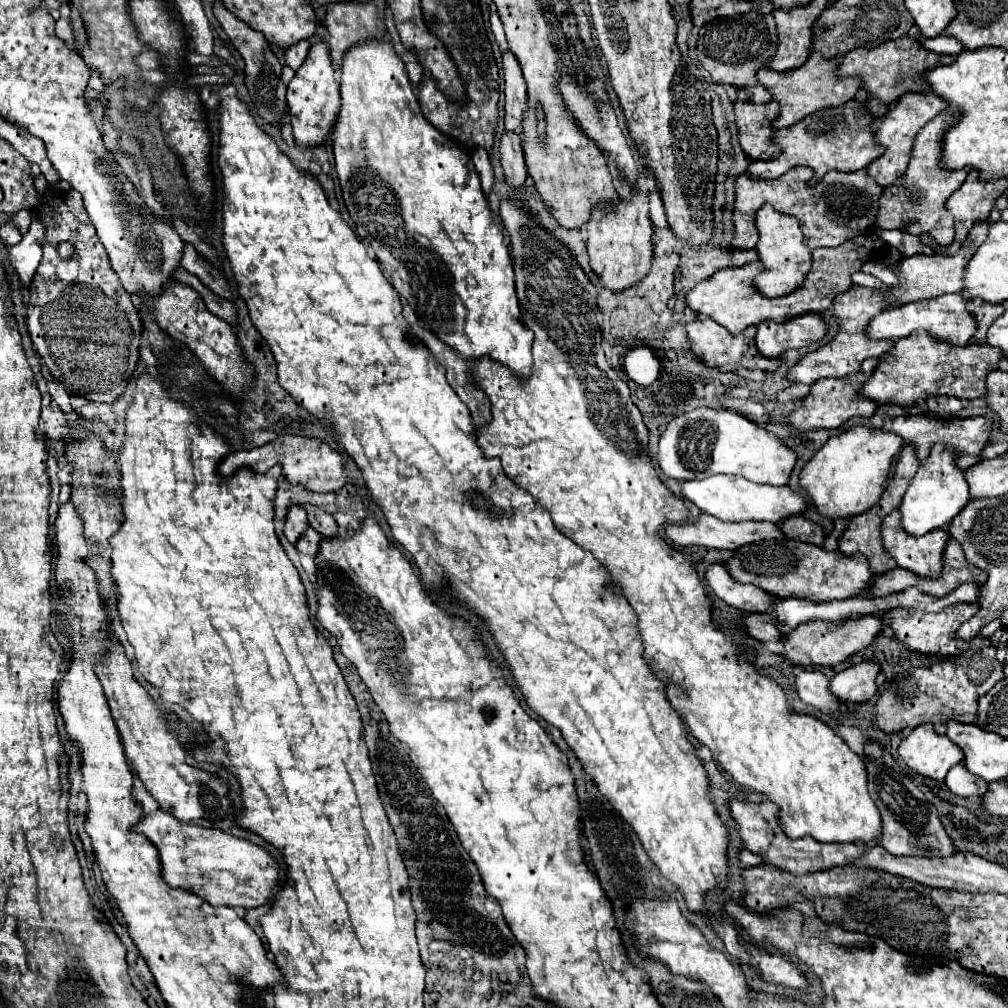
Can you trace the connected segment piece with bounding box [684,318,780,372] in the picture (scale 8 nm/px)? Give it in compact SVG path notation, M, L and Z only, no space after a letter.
M700 318L694 322L684 324L686 334L688 334L688 344L692 354L706 366L710 368L718 368L722 372L734 372L738 368L760 368L760 370L776 370L780 366L780 360L772 360L772 358L764 358L754 344L754 334L756 334L756 326L748 326L742 334L732 336L724 326L720 326L718 322L714 322L712 318Z

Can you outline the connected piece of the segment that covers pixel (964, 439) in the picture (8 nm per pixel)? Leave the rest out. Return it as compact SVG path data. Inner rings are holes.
M898 416L890 422L890 432L898 434L906 444L912 444L918 460L922 462L928 456L932 444L942 442L956 450L956 464L960 470L968 470L978 462L980 450L986 446L992 430L992 418L976 416L976 418L928 418L928 416Z

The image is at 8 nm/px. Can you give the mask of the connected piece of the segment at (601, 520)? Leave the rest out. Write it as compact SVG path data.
M502 198L500 218L512 244L510 252L522 318L534 332L534 366L528 378L518 378L492 358L468 360L472 364L472 384L482 390L492 404L492 418L488 424L476 426L478 446L484 458L498 456L506 476L550 512L554 526L578 546L592 552L594 558L608 568L612 586L618 586L622 596L636 610L644 660L652 674L664 682L674 710L682 716L698 742L710 748L718 764L738 784L764 794L780 808L778 822L788 838L798 840L812 836L814 840L820 838L818 842L880 842L882 818L866 788L868 774L864 760L852 752L828 724L788 710L782 688L772 678L758 674L752 662L740 656L742 646L728 642L712 624L712 604L696 574L700 556L680 554L660 536L660 528L684 522L688 508L660 482L646 454L648 430L642 422L642 414L630 400L628 384L618 378L604 356L596 304L598 288L590 282L568 246L552 238L546 228L536 226L530 208Z

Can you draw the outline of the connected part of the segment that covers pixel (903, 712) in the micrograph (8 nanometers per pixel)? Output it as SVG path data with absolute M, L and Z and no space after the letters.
M988 646L978 652L986 652L986 654L976 654L974 650L970 650L966 652L966 656L962 656L956 662L944 660L930 668L914 668L906 682L892 684L888 690L882 692L882 696L874 706L872 726L886 734L896 734L902 732L904 728L932 724L936 734L944 734L946 720L974 724L978 698L1004 678L1002 664L996 660L996 650Z

